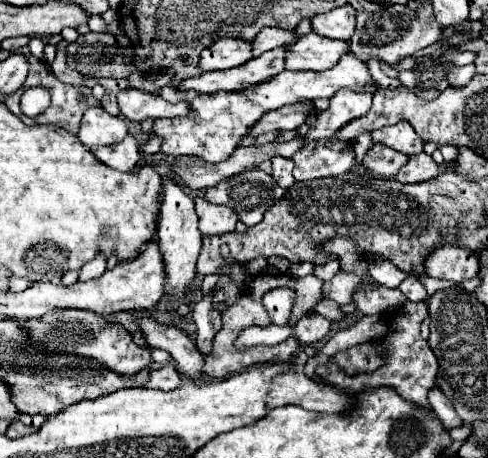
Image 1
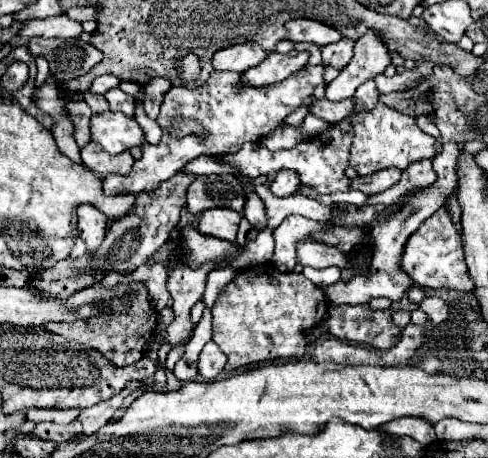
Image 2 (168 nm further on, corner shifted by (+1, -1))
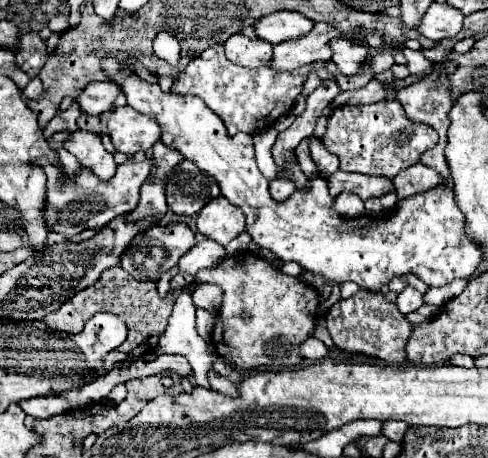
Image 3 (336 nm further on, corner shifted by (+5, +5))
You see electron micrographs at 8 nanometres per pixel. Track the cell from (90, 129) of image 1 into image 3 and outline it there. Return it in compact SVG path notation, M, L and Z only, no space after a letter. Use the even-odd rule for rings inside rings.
M123 106L113 110L109 118L109 136L119 152L147 152L161 140L161 126L151 116Z

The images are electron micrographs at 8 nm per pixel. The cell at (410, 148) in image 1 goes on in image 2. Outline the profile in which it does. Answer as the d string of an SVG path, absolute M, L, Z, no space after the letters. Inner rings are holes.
M377 102L375 110L371 110L371 112L345 118L339 126L345 128L345 132L353 130L353 146L351 146L349 166L355 168L361 176L371 174L381 168L389 168L389 166L405 170L409 164L417 162L417 160L435 156L435 150L433 150L435 138L425 134L417 126L417 120L413 116L391 110L383 102Z

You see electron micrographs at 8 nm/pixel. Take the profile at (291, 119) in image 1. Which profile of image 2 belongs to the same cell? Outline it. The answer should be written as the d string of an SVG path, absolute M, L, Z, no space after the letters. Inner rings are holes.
M315 100L311 106L309 106L309 114L329 122L329 124L335 124L339 122L341 118L349 116L353 110L353 102L351 100L343 100L343 102L331 102L331 100Z

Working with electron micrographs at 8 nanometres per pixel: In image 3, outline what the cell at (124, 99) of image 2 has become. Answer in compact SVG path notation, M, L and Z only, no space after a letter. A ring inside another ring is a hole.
M109 80L91 82L77 96L77 104L79 104L81 114L95 116L95 114L111 110L115 96L119 96L119 92L117 92L117 88L113 88L113 84L109 84Z

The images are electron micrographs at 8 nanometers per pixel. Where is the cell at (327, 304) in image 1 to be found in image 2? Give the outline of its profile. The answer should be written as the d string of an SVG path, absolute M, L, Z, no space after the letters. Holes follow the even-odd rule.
M367 304L331 306L323 324L339 340L365 342L377 348L389 348L397 342L401 328L391 324L391 310L369 310Z

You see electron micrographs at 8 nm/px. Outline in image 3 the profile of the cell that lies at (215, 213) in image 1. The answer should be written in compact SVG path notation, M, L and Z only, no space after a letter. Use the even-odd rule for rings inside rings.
M219 196L201 208L197 214L197 228L209 240L225 246L245 230L245 216L237 206Z

